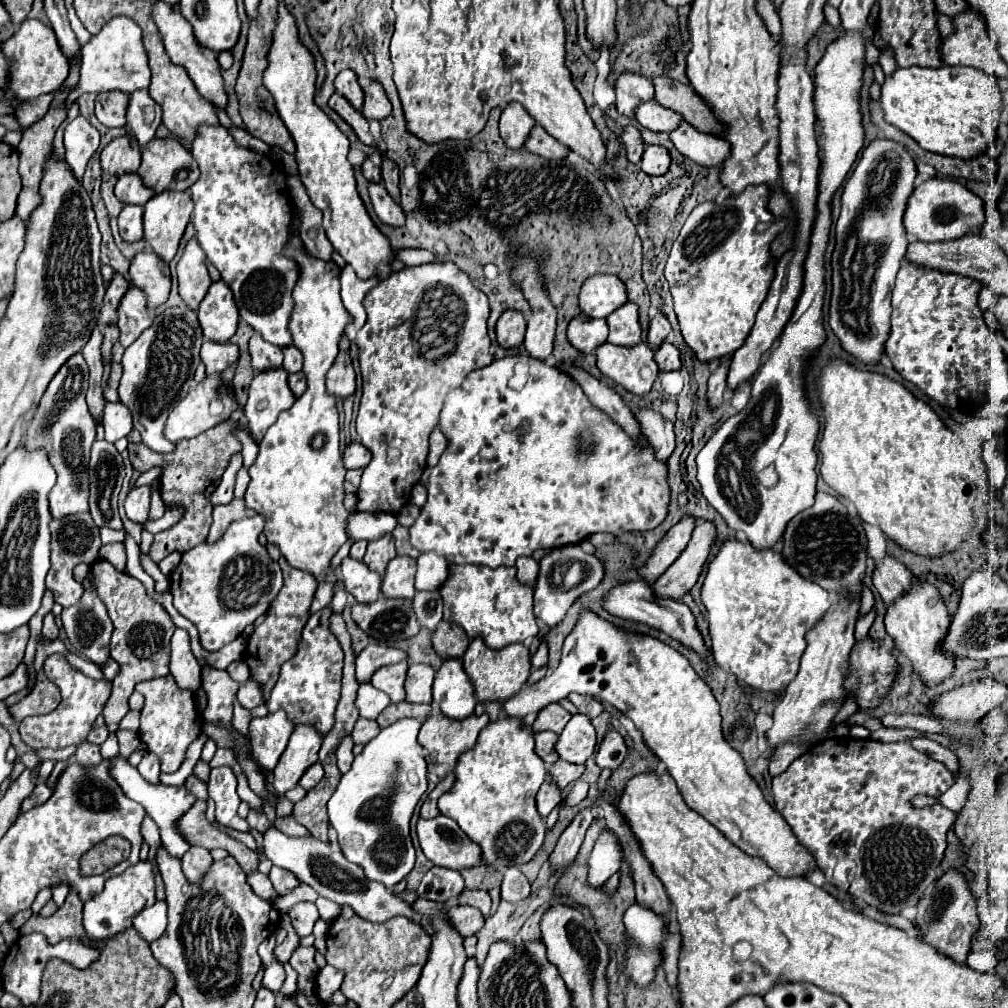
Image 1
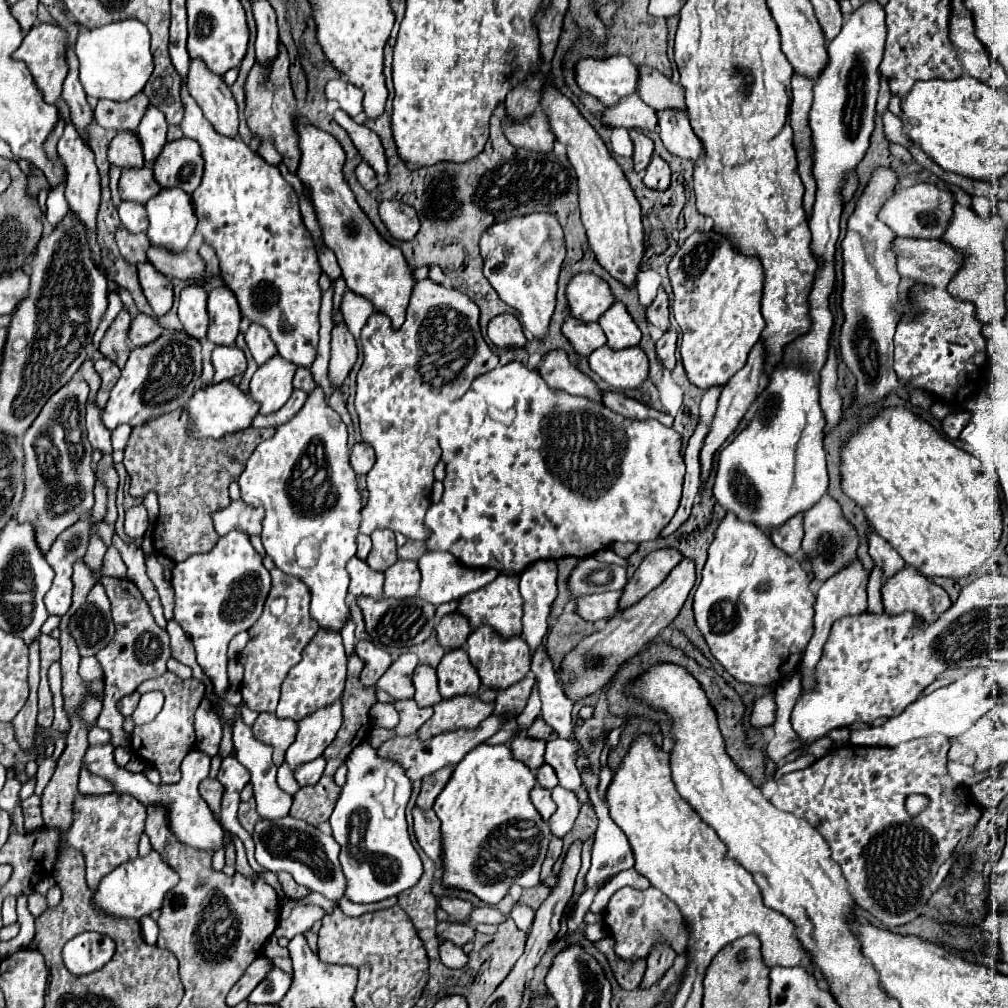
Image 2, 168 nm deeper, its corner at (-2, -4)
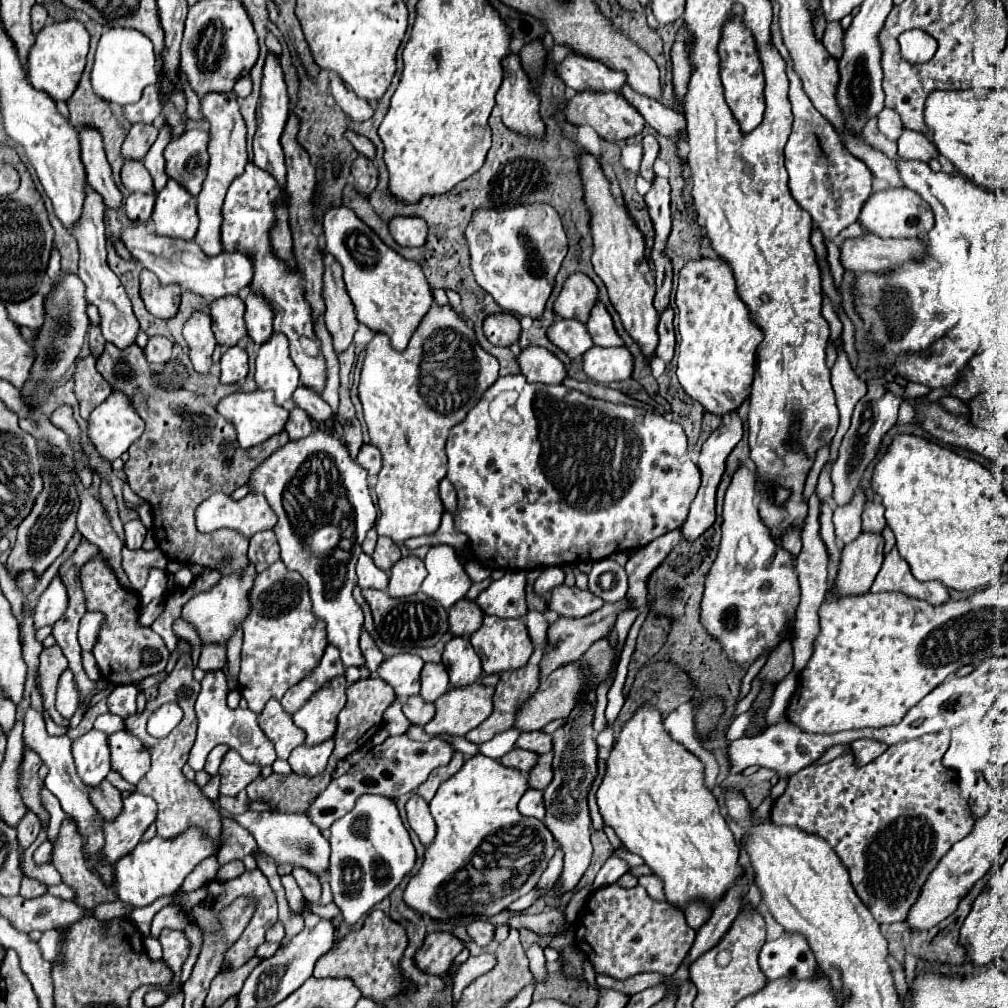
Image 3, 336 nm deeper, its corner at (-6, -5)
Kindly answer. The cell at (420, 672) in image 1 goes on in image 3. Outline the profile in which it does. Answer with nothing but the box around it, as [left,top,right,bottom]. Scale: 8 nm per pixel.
[421,663,449,703]

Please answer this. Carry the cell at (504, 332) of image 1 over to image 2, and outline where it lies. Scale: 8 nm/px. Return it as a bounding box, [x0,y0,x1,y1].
[487,314,527,348]

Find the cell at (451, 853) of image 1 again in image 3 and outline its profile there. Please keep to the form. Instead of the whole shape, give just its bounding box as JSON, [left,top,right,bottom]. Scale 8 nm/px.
[407,795,435,845]

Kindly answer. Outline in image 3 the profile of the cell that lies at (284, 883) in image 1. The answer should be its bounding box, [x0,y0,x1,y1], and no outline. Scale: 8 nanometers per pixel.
[291,867,321,903]

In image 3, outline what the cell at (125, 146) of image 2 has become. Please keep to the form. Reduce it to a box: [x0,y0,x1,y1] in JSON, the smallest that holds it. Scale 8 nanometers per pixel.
[121,123,157,161]

